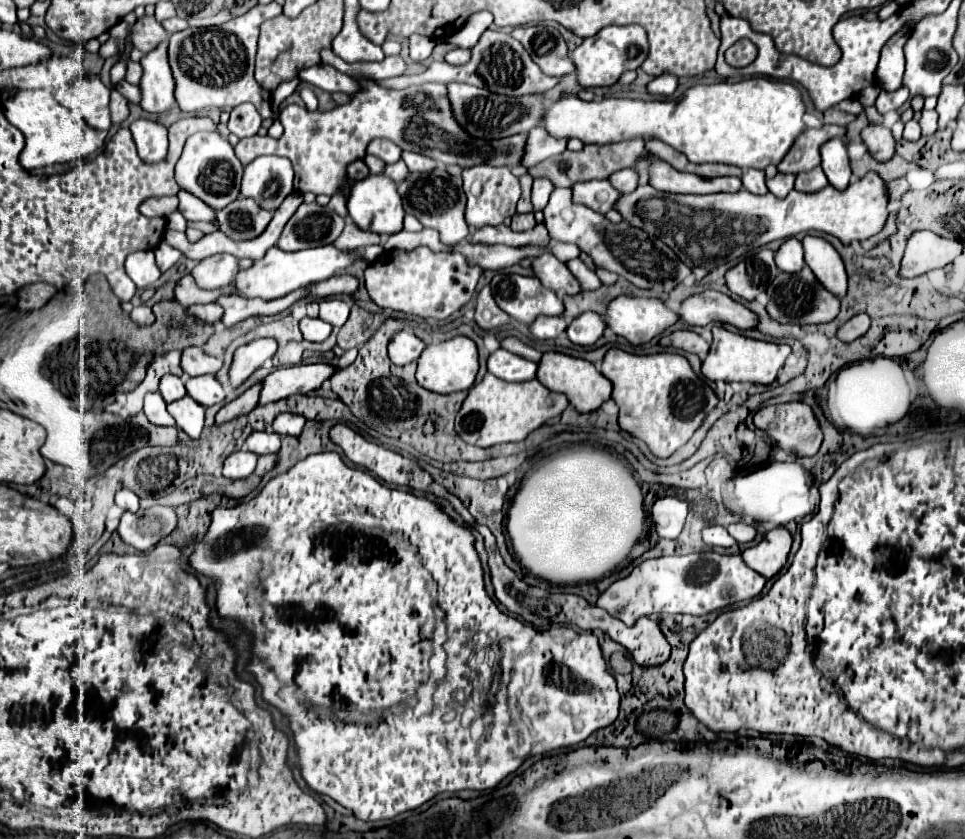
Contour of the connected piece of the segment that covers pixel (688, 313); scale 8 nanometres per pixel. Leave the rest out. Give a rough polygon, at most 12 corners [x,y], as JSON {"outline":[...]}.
{"outline":[[705,290],[681,304],[691,326],[755,330],[759,316],[727,294]]}

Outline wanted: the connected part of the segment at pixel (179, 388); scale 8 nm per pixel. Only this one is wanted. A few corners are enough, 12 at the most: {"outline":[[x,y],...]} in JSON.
{"outline":[[165,374],[159,392],[165,402],[183,398],[185,384],[179,376]]}

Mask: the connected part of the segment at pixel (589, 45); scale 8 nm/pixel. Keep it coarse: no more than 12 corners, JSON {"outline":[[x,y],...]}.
{"outline":[[639,24],[607,26],[571,52],[579,84],[613,86],[649,54]]}

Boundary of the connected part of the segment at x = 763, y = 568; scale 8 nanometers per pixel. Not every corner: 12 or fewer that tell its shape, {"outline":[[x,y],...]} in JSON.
{"outline":[[775,528],[741,556],[749,568],[773,578],[787,562],[791,534]]}

